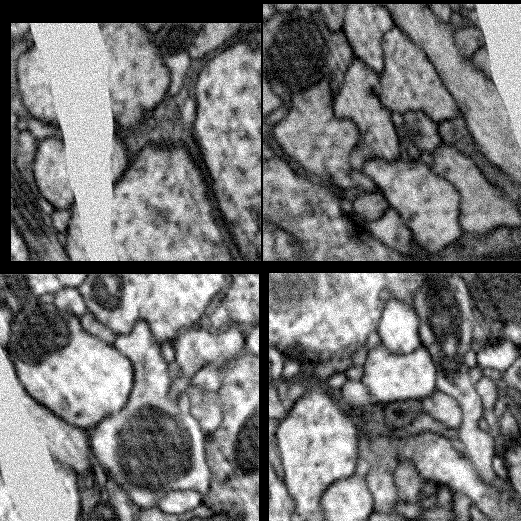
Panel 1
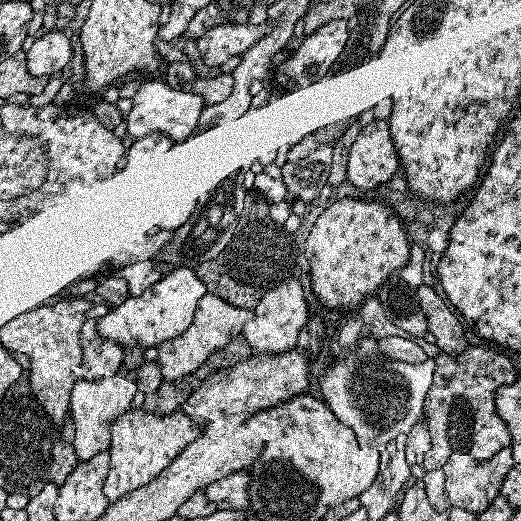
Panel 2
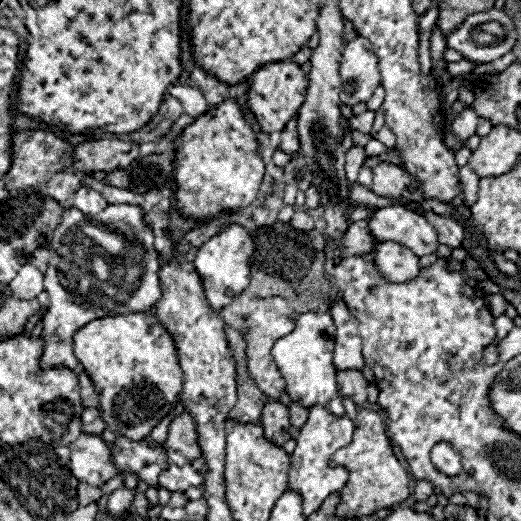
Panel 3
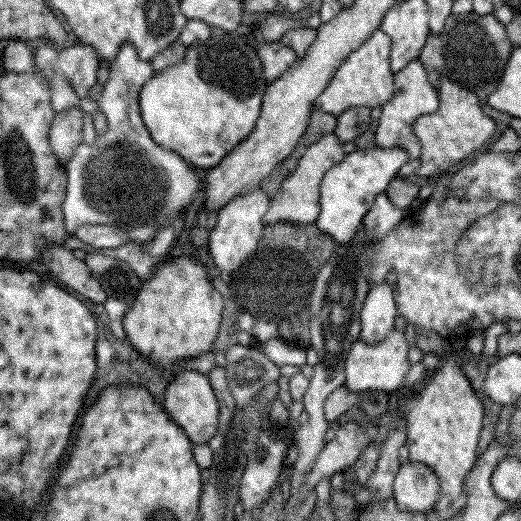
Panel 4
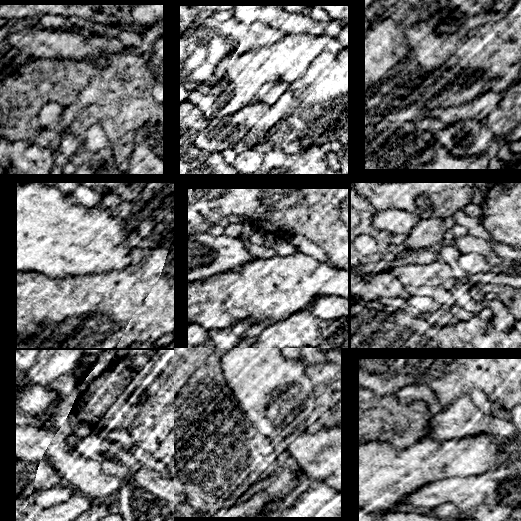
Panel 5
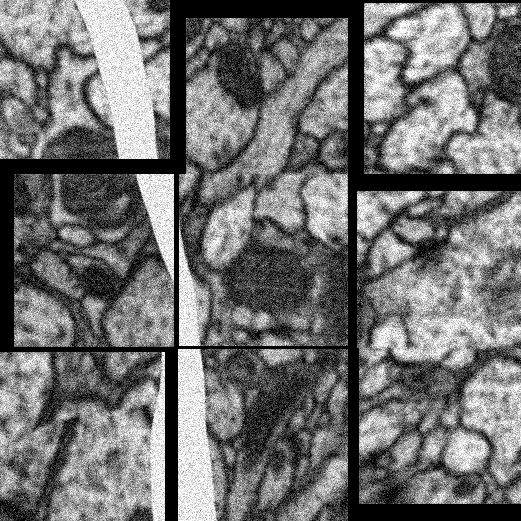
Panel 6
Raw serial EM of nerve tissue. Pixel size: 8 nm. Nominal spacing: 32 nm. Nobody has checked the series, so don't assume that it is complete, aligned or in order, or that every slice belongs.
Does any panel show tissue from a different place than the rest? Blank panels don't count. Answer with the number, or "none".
5

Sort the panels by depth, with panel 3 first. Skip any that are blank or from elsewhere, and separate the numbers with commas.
3, 6, 1, 4, 2

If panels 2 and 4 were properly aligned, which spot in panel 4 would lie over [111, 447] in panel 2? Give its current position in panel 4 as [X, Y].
[391, 75]

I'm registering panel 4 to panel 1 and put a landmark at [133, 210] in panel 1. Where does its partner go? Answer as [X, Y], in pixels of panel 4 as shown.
[157, 455]

